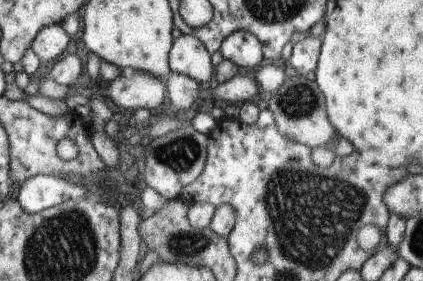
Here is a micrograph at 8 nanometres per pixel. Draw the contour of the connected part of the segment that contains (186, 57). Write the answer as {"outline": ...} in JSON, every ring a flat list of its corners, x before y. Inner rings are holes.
{"outline":[[181,34,173,38,167,56,170,72,189,76,196,82,204,82,211,77,213,66,210,55,203,44,192,35]]}

